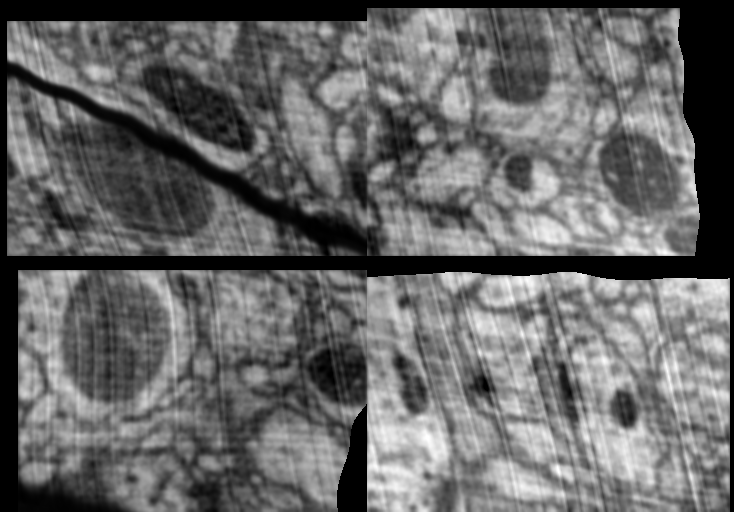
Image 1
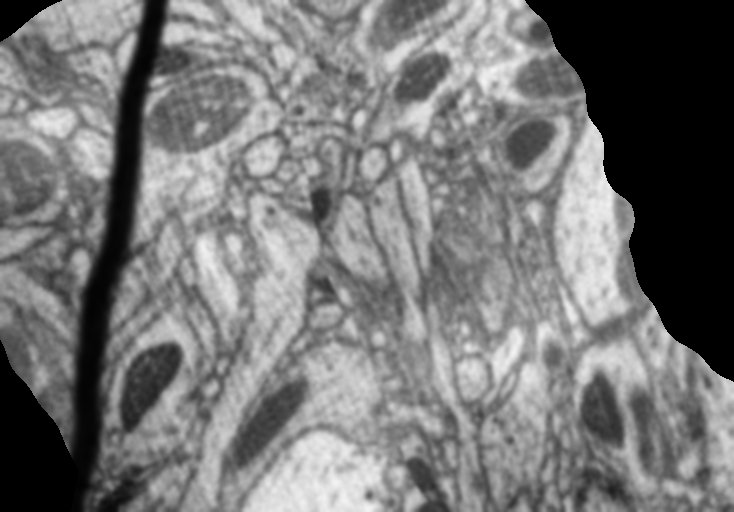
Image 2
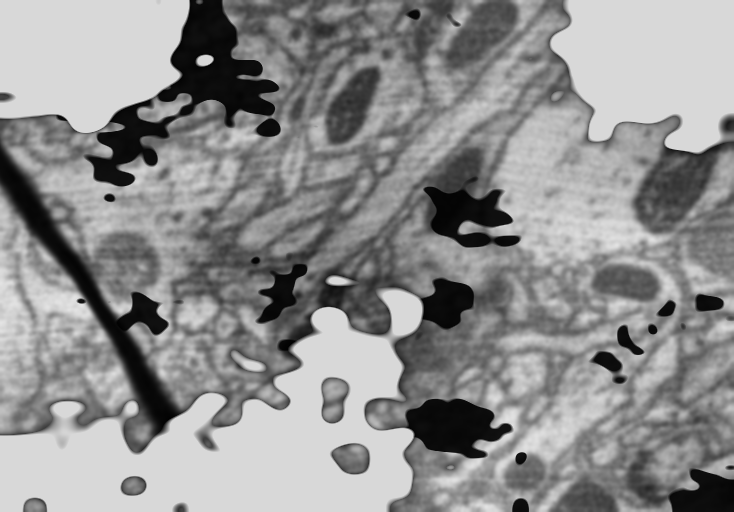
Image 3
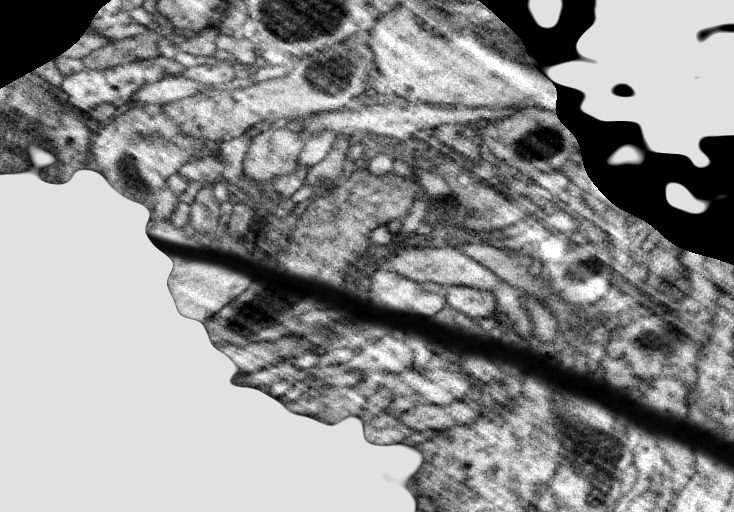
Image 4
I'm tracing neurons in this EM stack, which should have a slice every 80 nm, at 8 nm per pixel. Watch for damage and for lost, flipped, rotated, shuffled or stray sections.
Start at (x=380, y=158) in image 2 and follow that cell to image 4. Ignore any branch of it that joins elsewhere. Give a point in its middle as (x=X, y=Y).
(x=473, y=303)

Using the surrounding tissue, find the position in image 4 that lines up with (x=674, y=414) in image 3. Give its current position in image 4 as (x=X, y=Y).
(x=161, y=45)

